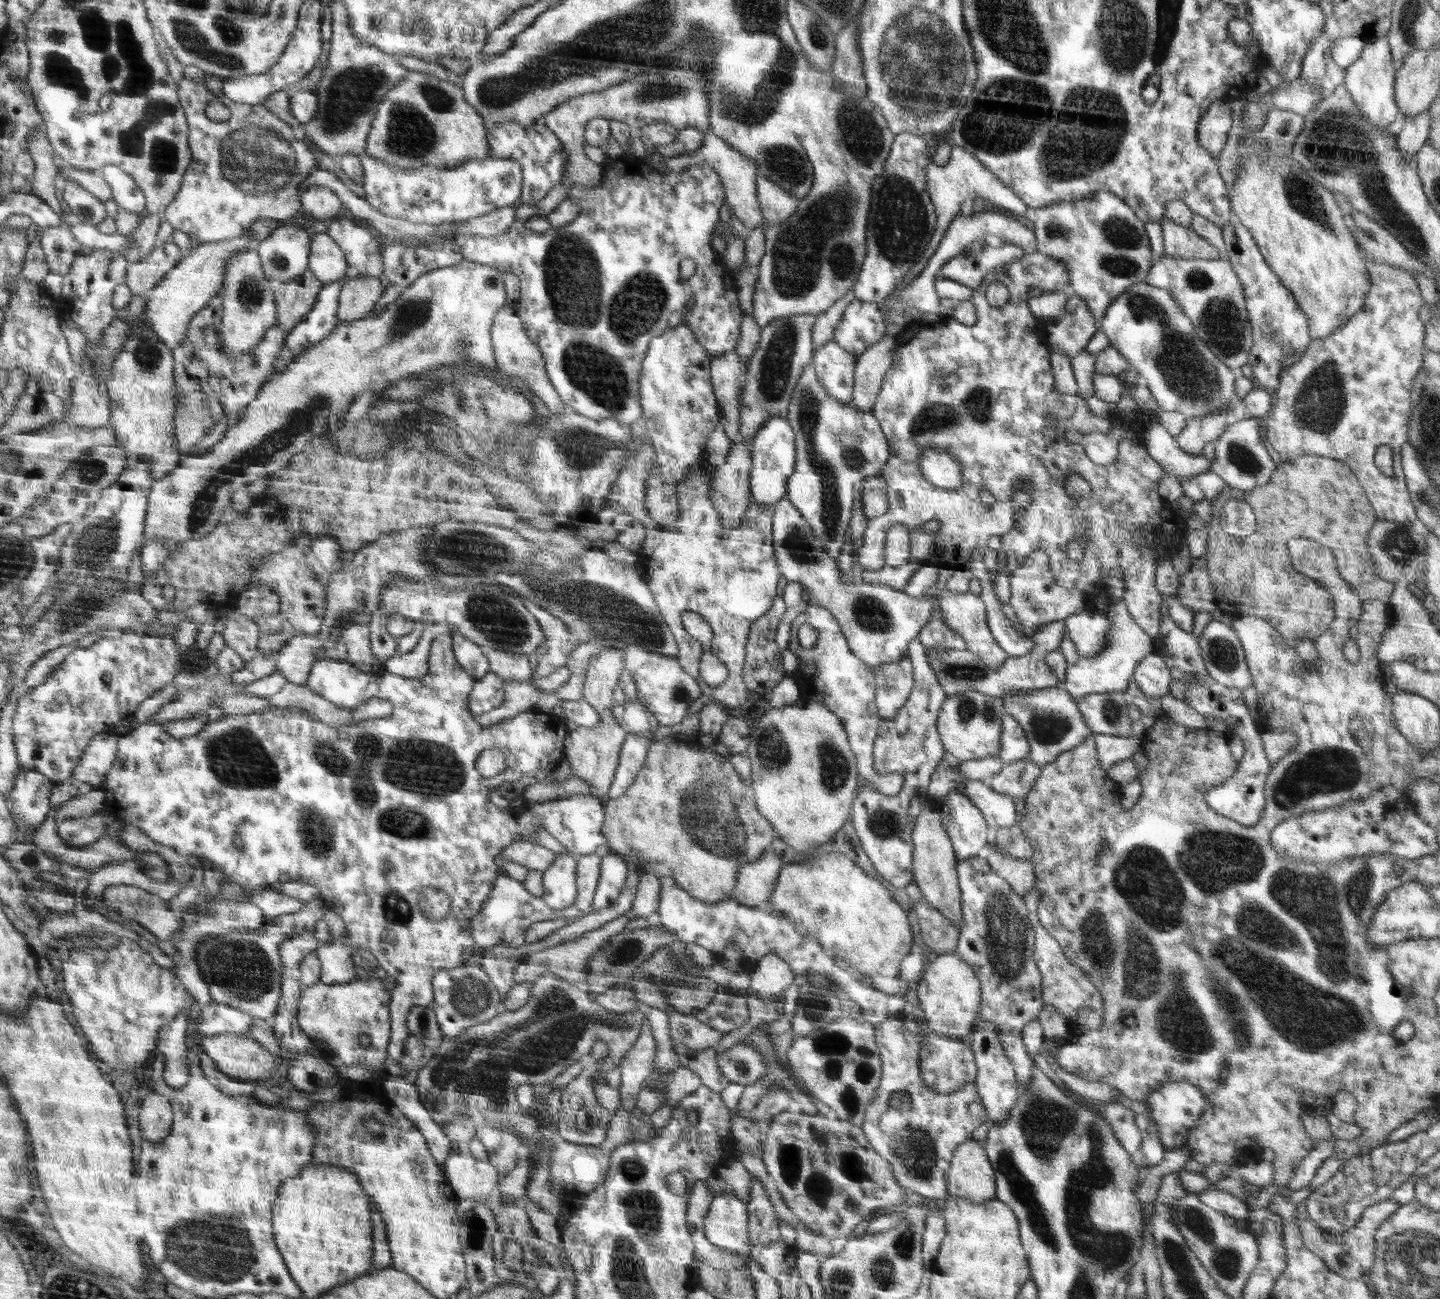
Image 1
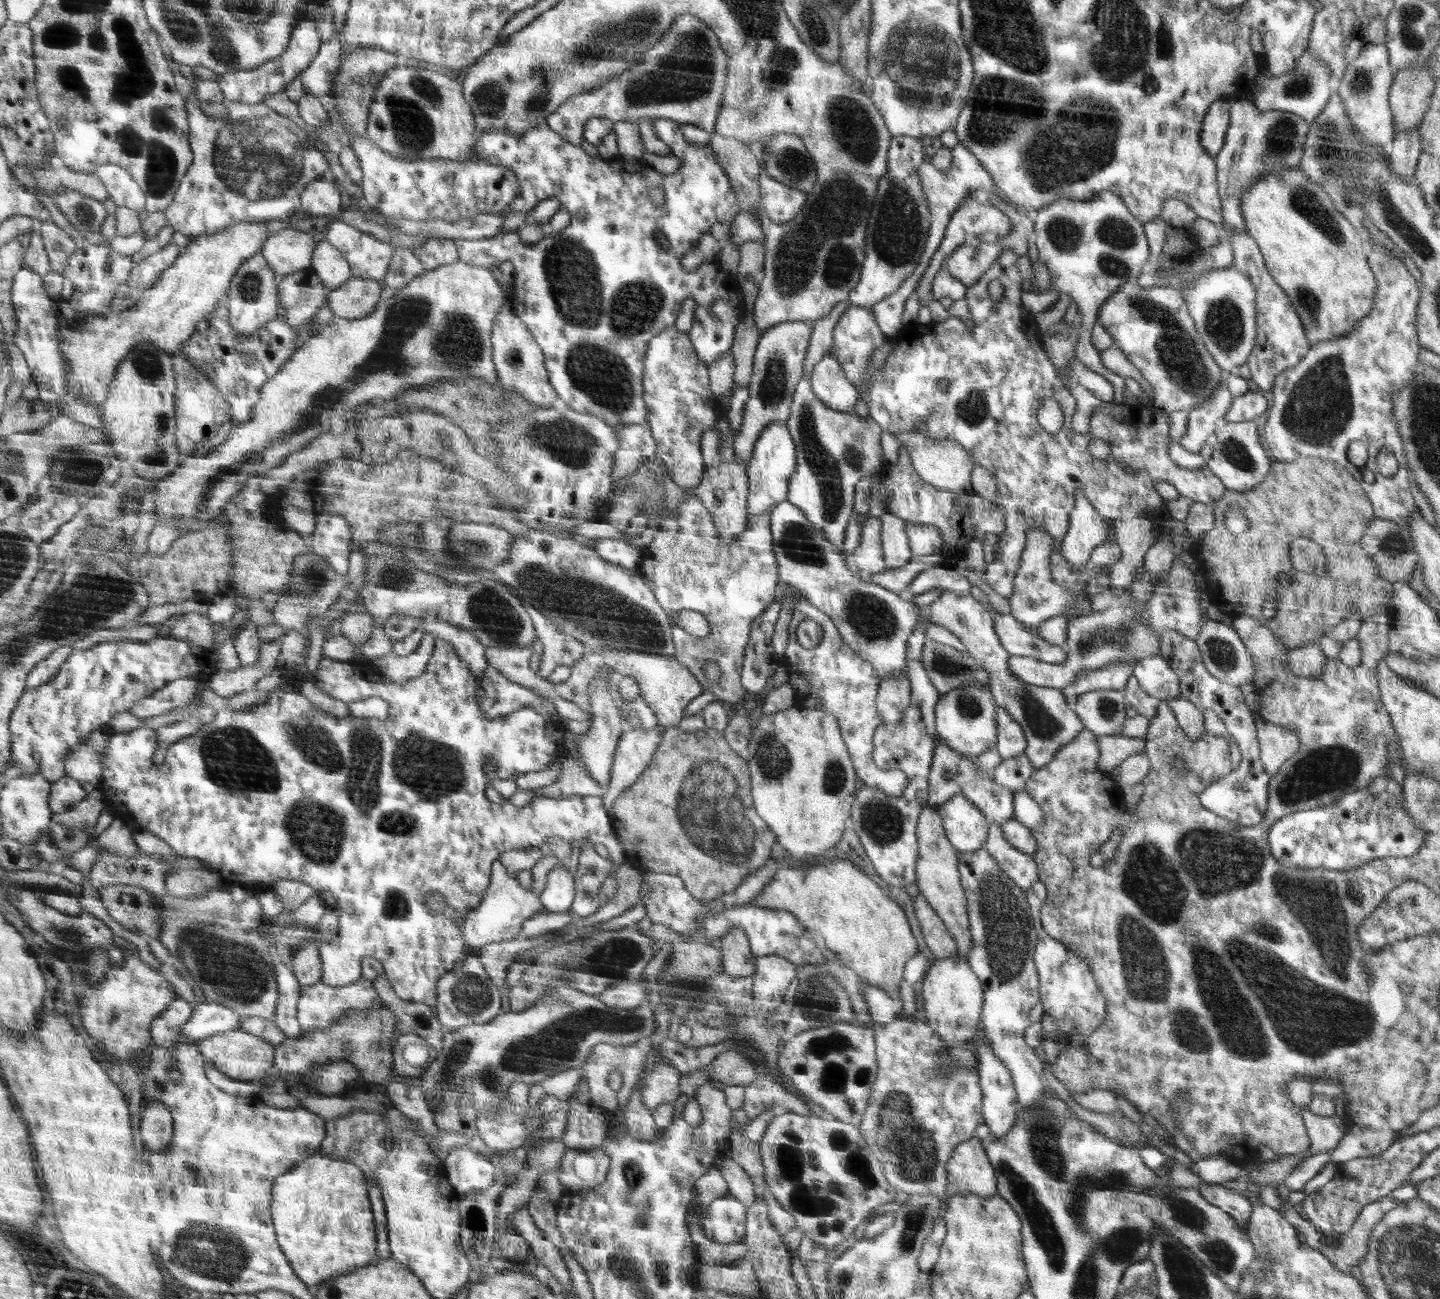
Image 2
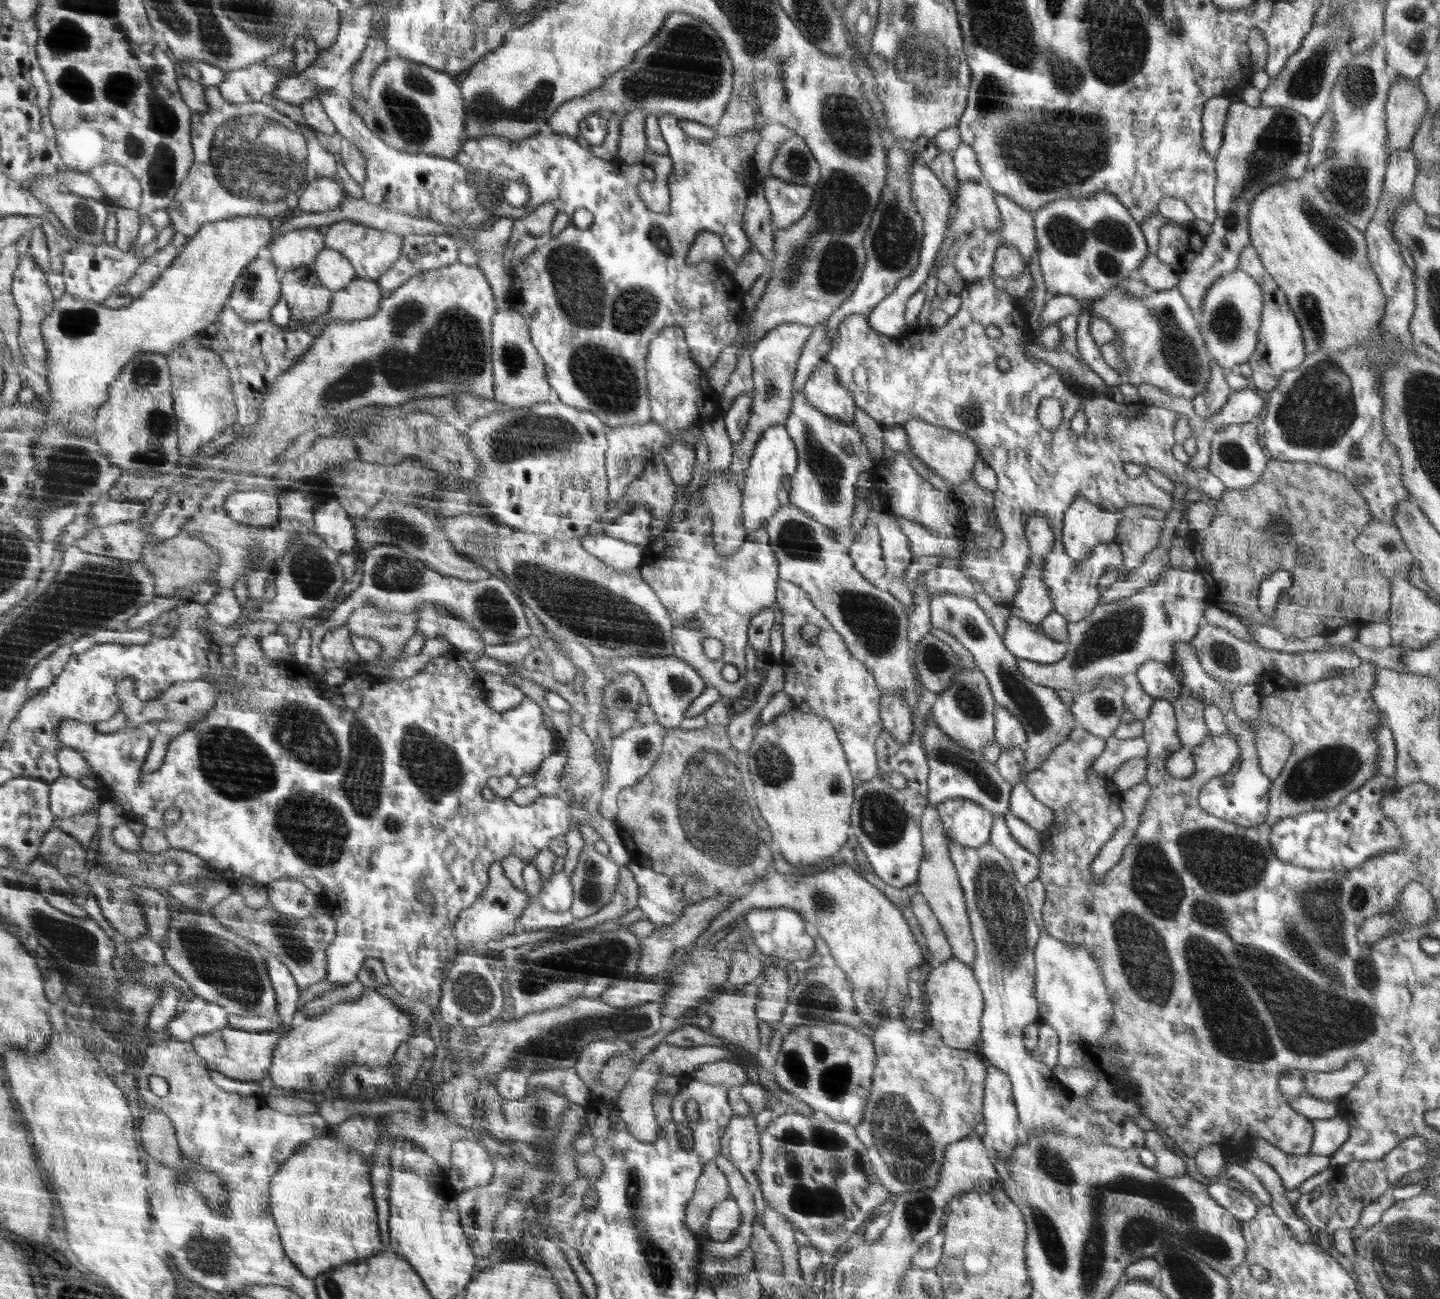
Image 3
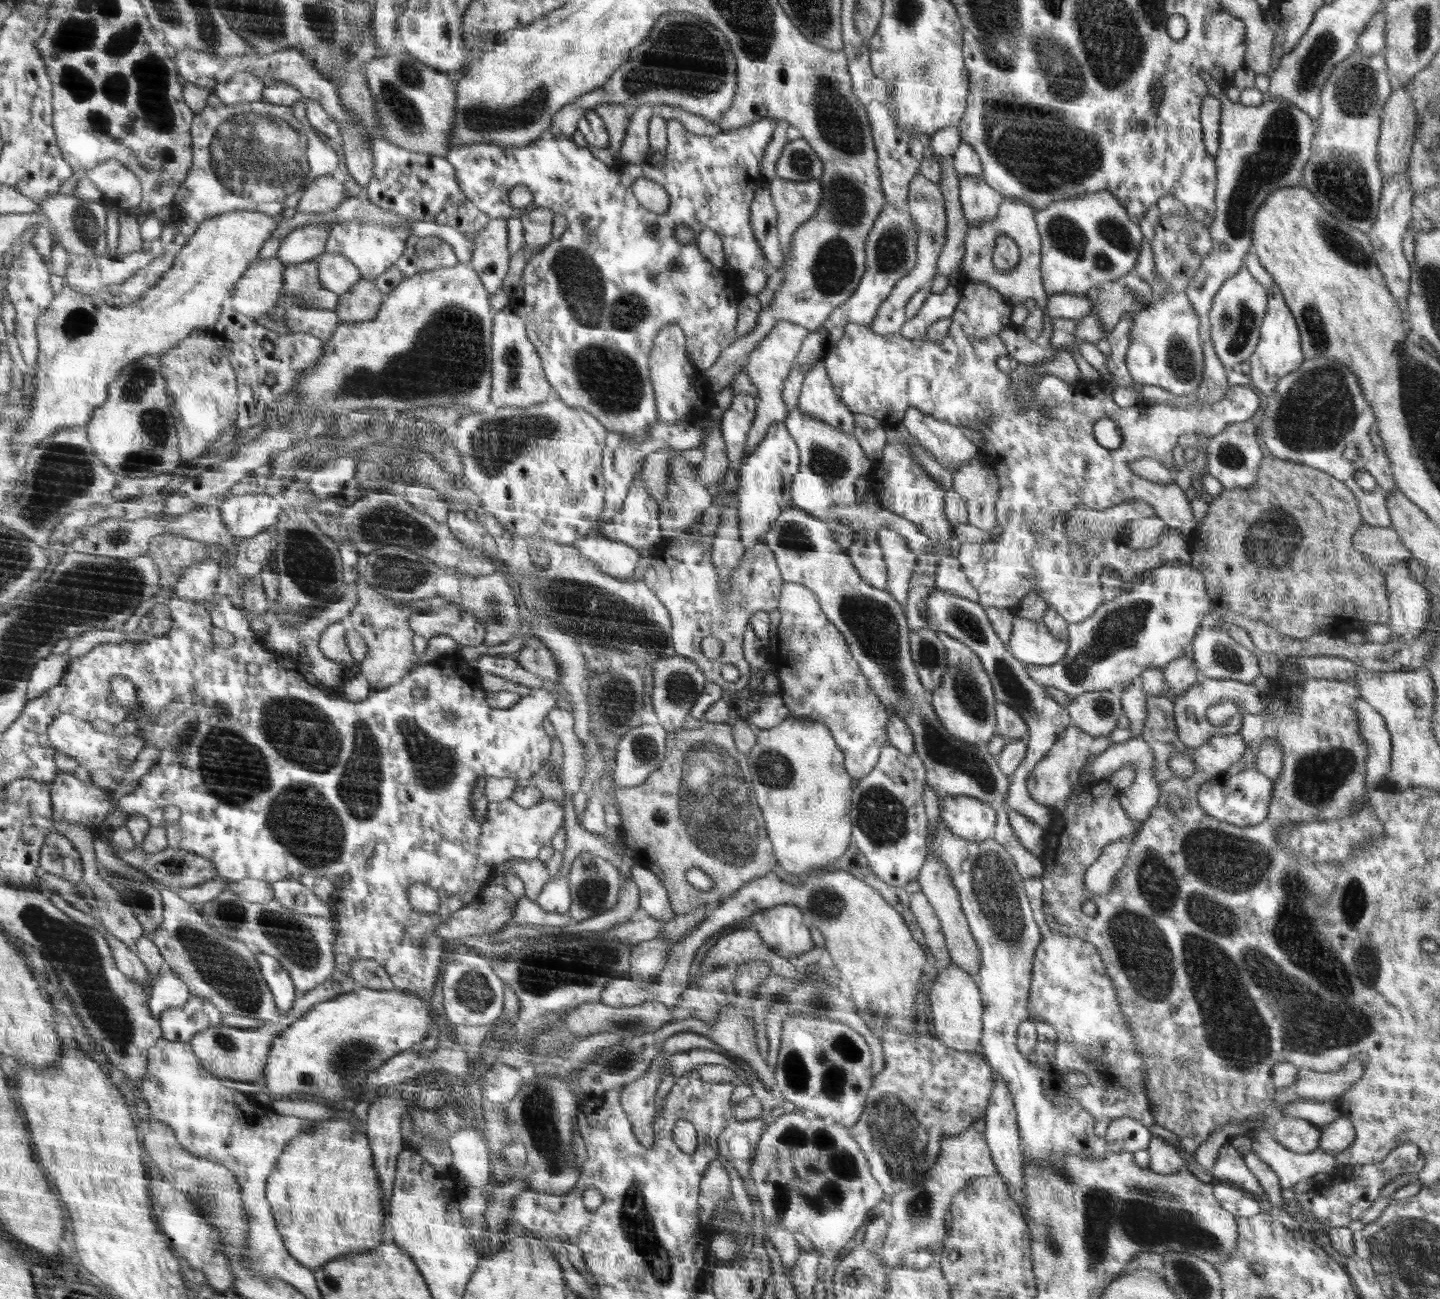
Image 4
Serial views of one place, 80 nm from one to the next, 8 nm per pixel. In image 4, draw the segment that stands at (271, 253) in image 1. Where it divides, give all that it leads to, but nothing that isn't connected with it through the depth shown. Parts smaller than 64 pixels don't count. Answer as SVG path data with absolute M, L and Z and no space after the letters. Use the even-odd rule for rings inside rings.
M307 224L296 228L285 236L275 257L285 266L310 261L321 255L332 232L332 224Z

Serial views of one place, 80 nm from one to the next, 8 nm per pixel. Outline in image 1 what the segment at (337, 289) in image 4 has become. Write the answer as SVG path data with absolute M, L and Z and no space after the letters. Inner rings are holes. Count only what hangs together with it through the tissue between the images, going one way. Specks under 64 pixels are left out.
M322 228L311 237L310 272L320 282L331 283L341 279L349 264L337 242L322 232Z

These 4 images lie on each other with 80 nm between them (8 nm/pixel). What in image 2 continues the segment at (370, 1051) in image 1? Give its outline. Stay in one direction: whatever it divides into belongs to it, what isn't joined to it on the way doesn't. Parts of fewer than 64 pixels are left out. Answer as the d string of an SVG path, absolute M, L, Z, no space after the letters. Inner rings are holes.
M360 978L346 986L329 986L323 982L303 989L297 1004L297 1022L303 1032L332 1027L345 1012L353 1010L380 1010L385 1003L380 999L374 982Z

